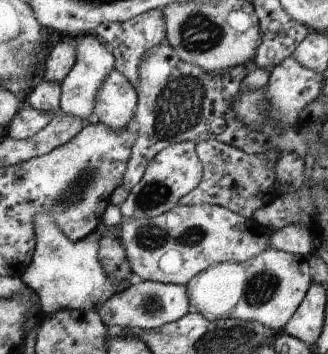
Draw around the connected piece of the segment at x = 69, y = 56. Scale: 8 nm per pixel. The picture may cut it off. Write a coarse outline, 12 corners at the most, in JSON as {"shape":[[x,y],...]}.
{"shape":[[63,37],[50,52],[45,79],[62,83],[74,69],[77,46]]}

